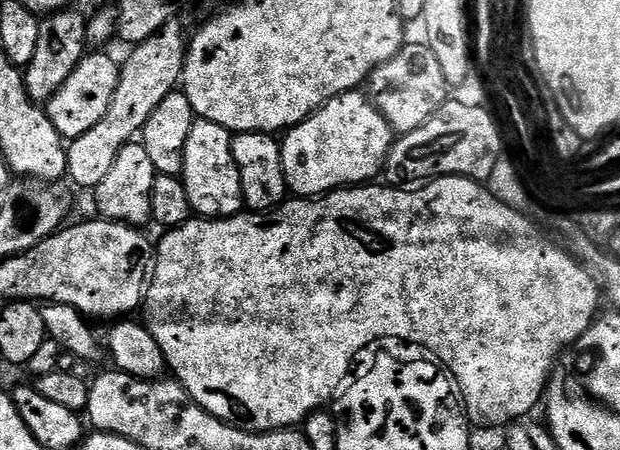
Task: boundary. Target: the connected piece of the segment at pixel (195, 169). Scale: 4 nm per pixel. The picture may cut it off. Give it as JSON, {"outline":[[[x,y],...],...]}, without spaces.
{"outline":[[[195,118],[192,133],[188,133],[188,145],[184,145],[184,169],[181,173],[184,189],[188,189],[188,201],[194,215],[203,219],[231,219],[244,211],[240,169],[232,153],[232,132],[207,119]]]}

